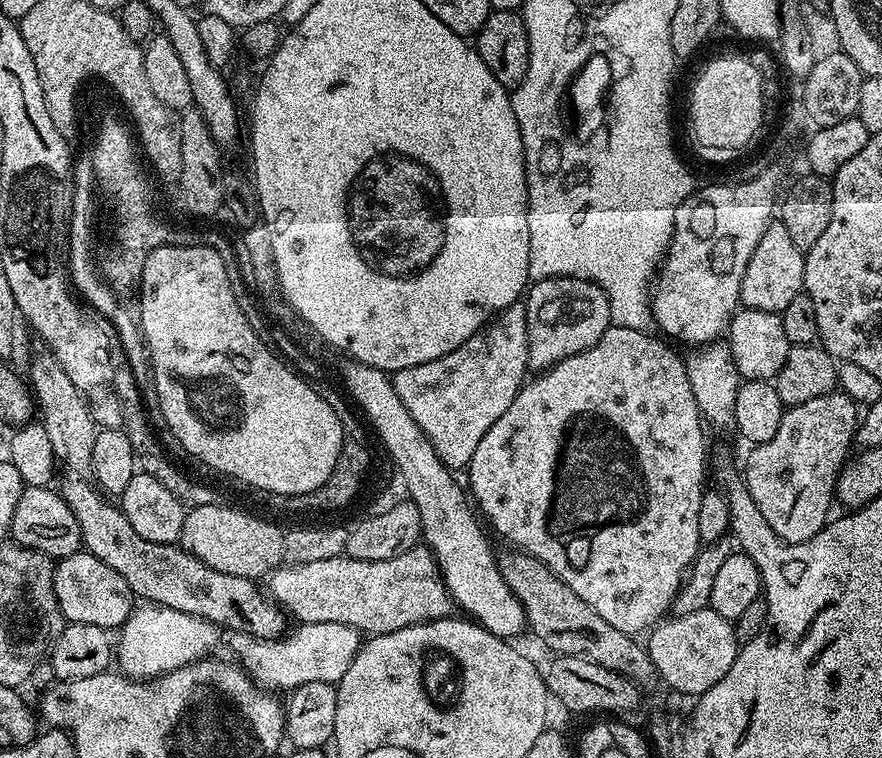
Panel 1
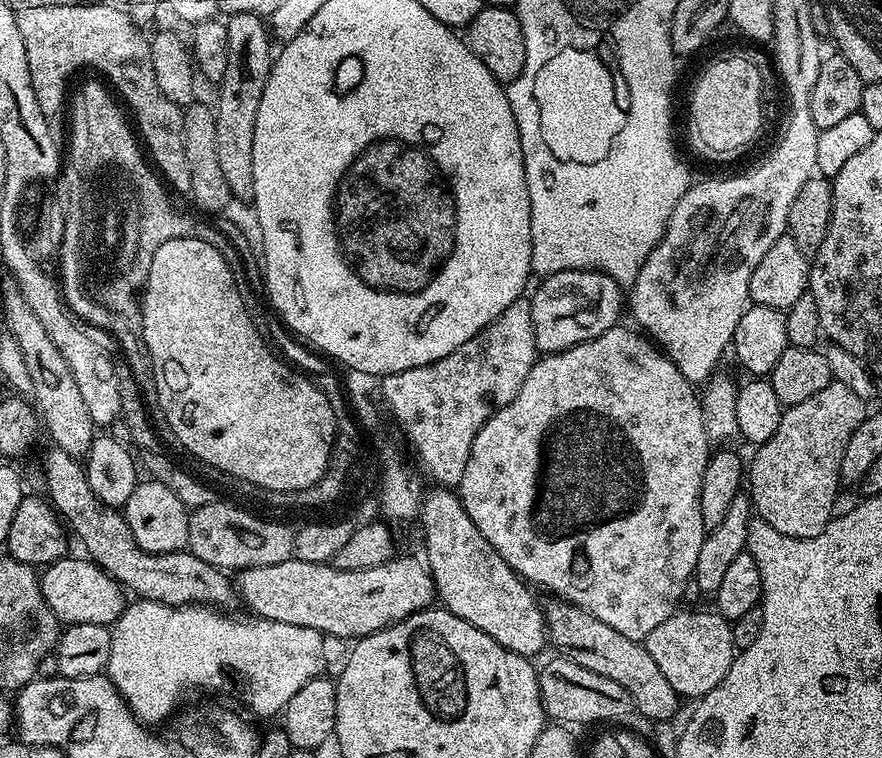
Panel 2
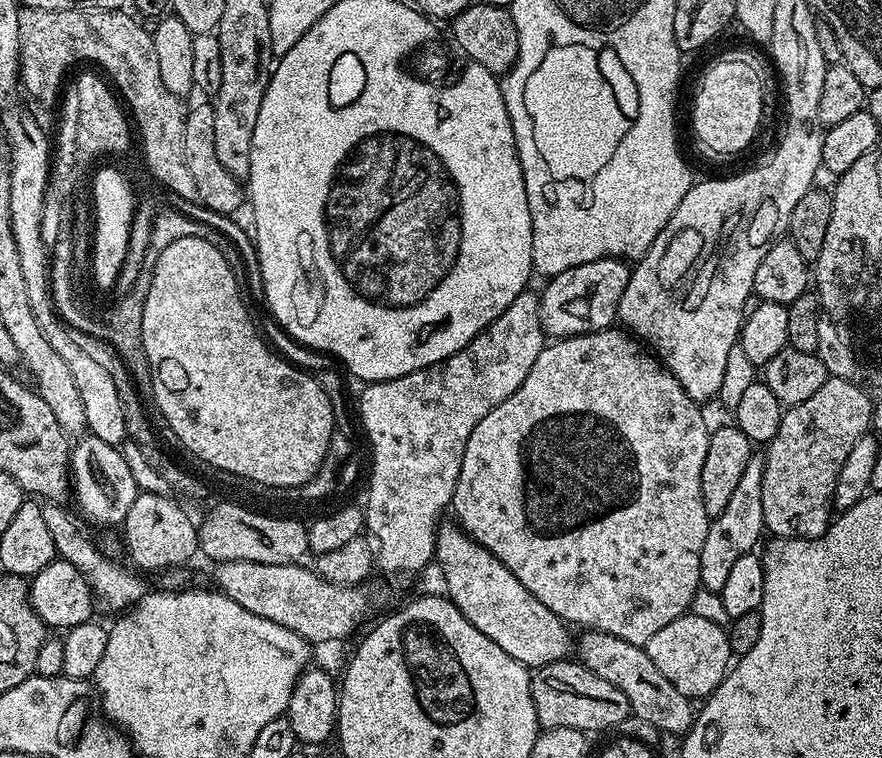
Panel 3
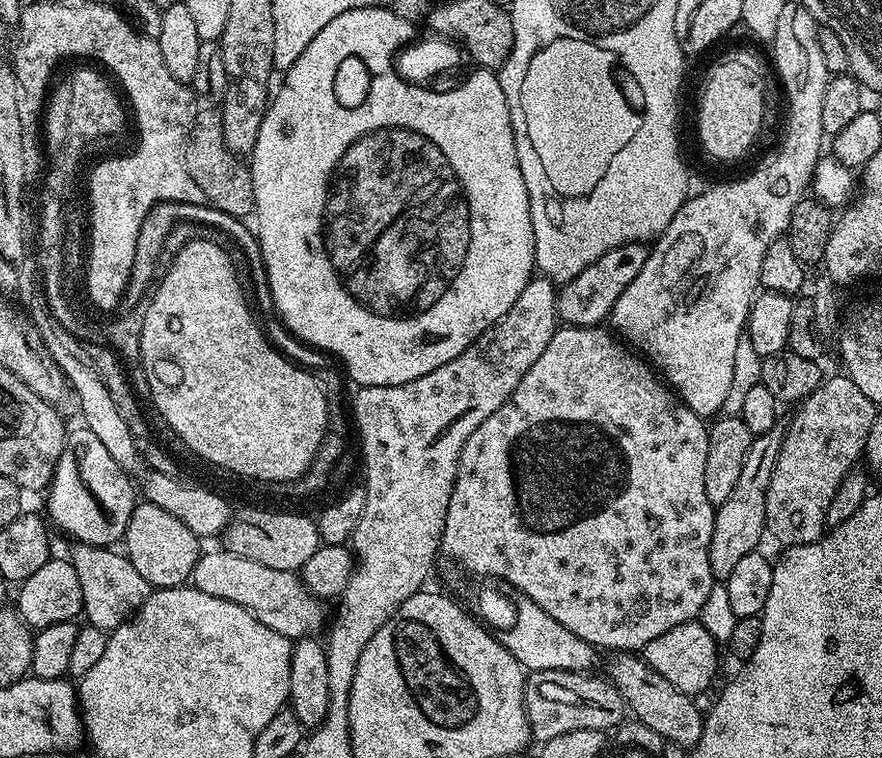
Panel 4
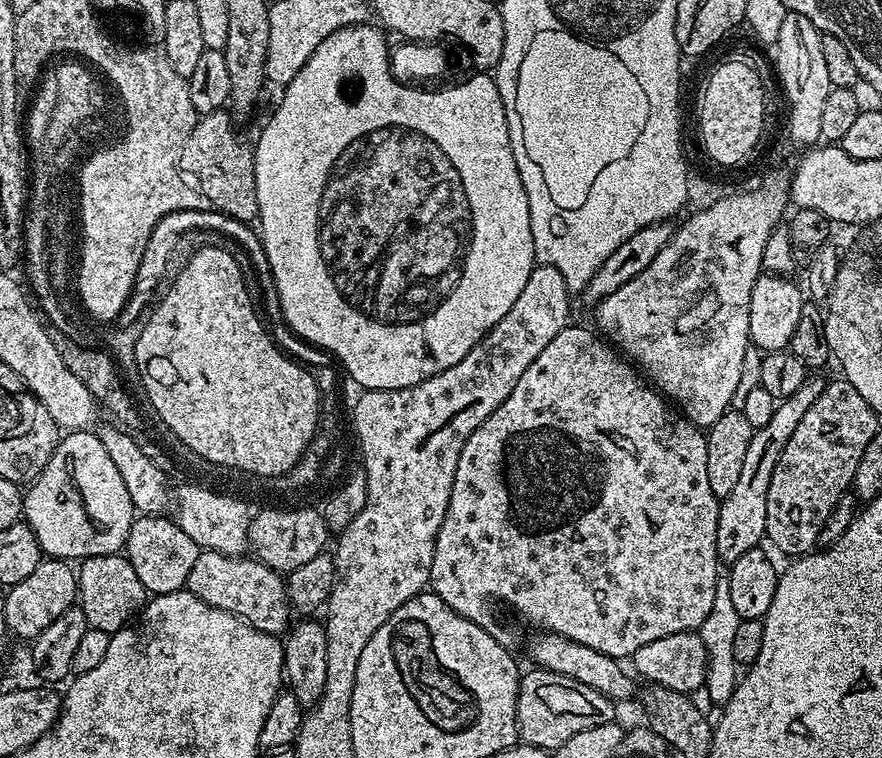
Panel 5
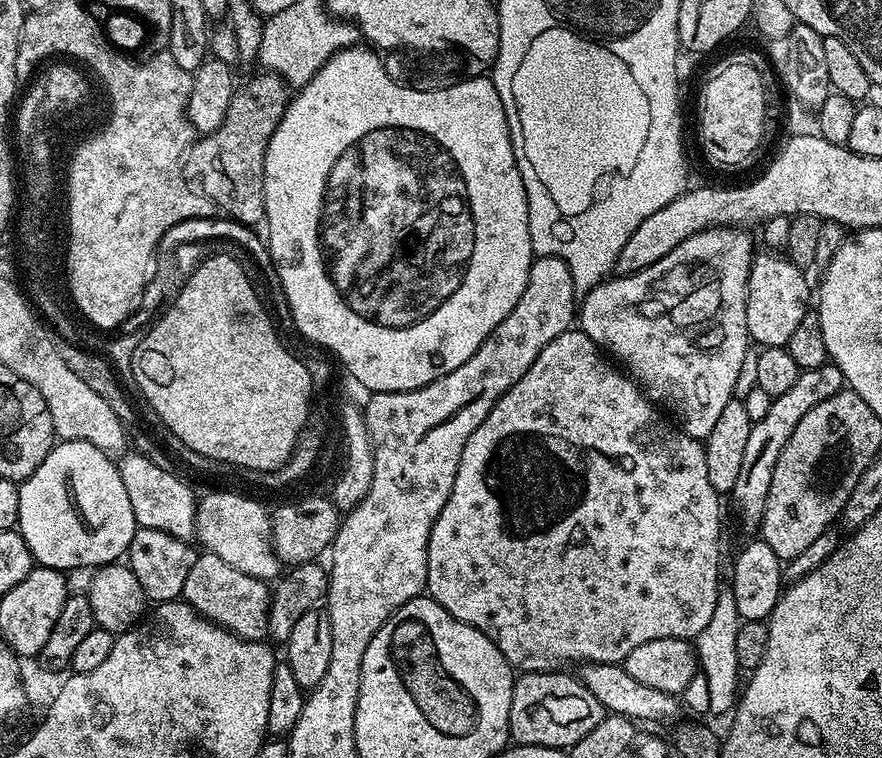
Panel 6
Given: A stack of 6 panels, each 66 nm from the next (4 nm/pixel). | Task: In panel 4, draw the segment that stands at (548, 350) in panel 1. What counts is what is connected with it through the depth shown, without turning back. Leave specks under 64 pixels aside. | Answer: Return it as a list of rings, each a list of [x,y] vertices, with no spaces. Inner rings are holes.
[[[644,242],[623,244],[610,250],[590,266],[586,266],[582,274],[578,274],[569,284],[559,289],[556,298],[557,317],[565,325],[578,328],[590,328],[607,321],[611,317],[614,302],[618,302],[622,290],[626,290],[626,286],[630,286],[630,282],[638,278],[638,270],[642,270],[649,251],[649,245]]]

